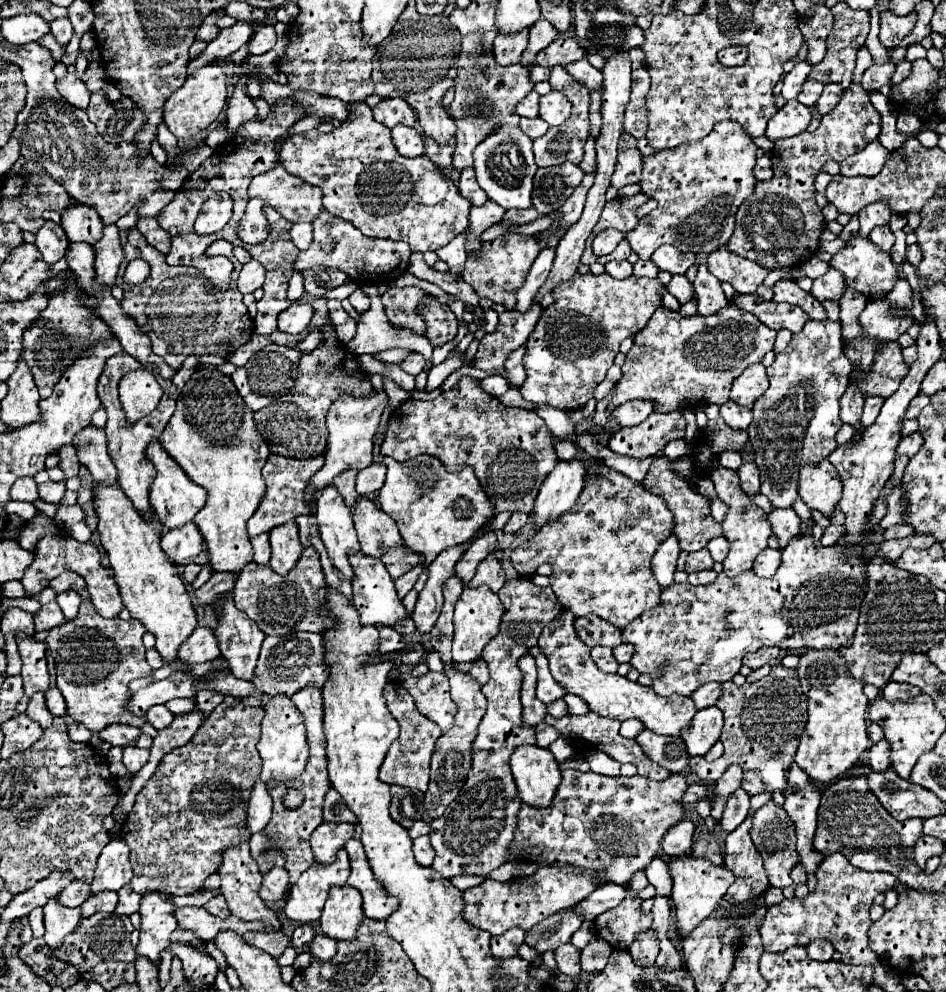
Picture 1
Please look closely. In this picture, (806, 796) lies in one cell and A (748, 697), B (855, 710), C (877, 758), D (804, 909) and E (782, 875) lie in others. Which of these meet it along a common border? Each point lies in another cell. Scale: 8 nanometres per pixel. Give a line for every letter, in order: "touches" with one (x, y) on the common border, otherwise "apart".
A: touches (787, 776)
B: touches (807, 774)
C: apart
D: touches (819, 864)
E: touches (794, 832)

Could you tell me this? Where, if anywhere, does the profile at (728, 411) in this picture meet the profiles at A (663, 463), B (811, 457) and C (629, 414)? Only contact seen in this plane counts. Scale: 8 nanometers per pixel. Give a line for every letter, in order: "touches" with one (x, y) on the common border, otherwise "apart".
A: apart
B: touches (751, 420)
C: apart

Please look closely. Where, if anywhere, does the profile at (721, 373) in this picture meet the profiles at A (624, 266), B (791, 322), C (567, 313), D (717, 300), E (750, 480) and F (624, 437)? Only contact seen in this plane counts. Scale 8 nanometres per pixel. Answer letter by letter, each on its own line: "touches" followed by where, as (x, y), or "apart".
A: apart
B: touches (754, 315)
C: touches (647, 320)
D: touches (714, 311)
E: apart
F: touches (669, 411)

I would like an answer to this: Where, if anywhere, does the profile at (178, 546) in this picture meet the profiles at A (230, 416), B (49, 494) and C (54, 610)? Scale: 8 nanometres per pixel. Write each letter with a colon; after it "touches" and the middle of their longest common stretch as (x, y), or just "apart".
A: touches (200, 532)
B: apart
C: apart

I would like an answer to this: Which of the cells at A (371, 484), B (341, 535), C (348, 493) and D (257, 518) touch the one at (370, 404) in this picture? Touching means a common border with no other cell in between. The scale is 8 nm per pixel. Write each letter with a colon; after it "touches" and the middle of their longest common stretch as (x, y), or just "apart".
A: touches (365, 467)
B: touches (318, 492)
C: touches (342, 473)
D: touches (308, 481)

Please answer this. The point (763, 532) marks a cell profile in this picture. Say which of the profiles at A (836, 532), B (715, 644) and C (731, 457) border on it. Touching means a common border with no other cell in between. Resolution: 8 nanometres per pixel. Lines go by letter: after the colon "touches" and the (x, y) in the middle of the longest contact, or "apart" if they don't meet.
A: apart
B: touches (736, 575)
C: touches (725, 466)

